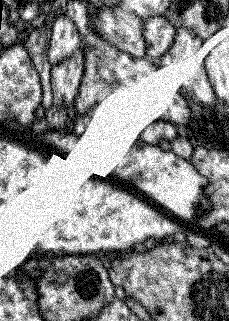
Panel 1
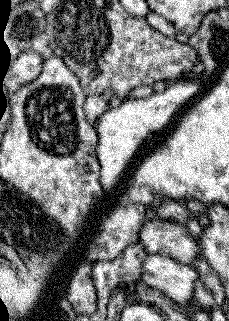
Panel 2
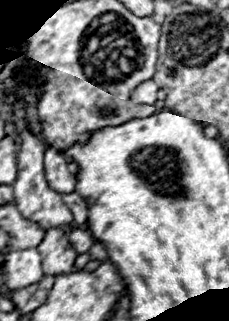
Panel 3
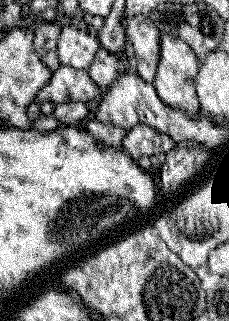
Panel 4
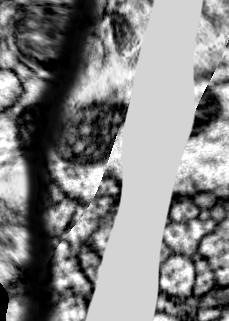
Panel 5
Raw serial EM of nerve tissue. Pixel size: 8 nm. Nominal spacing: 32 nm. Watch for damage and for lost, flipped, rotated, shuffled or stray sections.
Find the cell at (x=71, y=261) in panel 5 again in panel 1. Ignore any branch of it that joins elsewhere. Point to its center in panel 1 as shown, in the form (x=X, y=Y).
(x=160, y=33)

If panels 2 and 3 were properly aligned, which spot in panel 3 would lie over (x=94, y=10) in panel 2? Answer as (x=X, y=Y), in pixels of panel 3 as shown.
(x=215, y=43)

